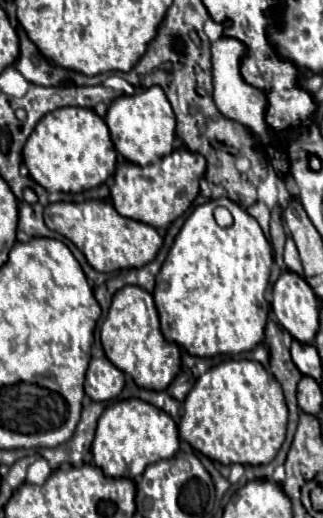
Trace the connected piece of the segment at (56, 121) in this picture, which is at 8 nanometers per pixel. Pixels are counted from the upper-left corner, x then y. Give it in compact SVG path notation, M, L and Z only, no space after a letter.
M65 106L39 120L23 148L23 160L31 178L43 188L55 192L79 192L103 184L113 174L117 150L105 120L95 114L95 110Z

